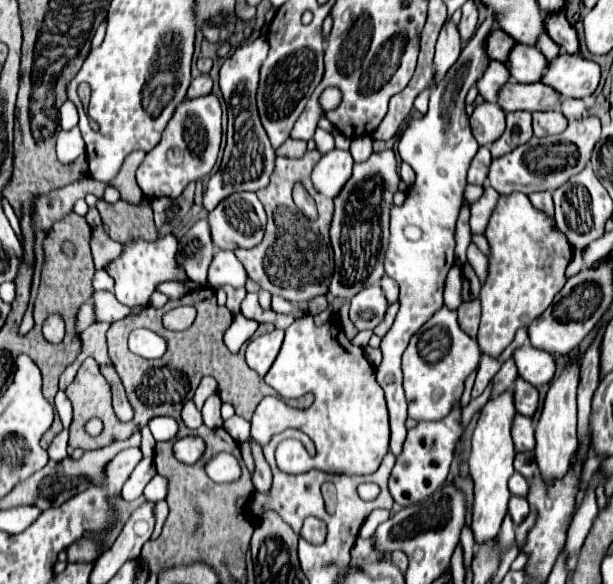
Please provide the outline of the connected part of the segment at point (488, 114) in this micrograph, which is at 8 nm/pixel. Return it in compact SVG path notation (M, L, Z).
M479 103L471 115L471 129L479 145L489 145L505 131L505 111L495 103Z

